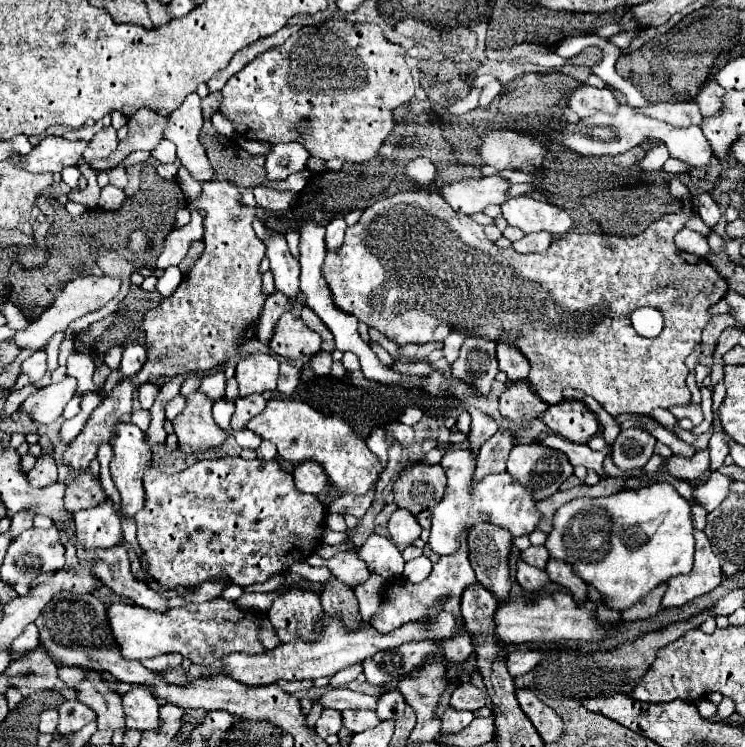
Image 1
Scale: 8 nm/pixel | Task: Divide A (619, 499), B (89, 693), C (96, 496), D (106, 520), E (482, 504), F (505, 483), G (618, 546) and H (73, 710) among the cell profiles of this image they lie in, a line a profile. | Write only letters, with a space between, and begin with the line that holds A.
A G
B
C
D
E F
H

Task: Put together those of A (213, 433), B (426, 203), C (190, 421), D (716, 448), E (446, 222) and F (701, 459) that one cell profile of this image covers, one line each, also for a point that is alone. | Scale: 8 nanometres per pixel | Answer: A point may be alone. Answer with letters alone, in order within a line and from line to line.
A C
B E
D
F

